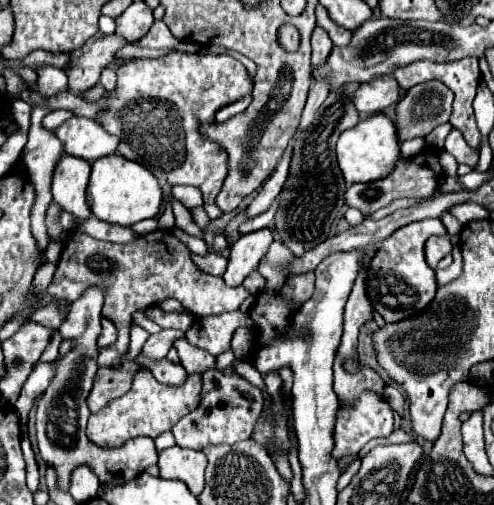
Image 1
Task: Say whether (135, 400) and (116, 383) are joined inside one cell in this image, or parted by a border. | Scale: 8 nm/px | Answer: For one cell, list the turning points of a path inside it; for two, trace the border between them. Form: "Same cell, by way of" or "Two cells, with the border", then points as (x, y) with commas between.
Two cells, with the border (91, 414), (99, 413), (114, 399), (119, 399), (126, 395), (126, 393), (129, 393), (136, 373), (145, 368)

